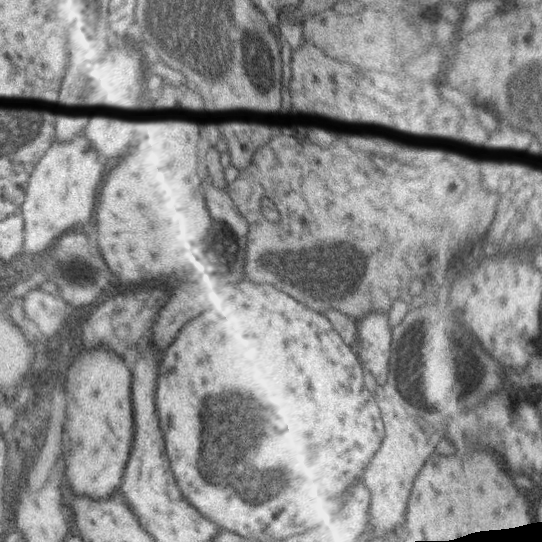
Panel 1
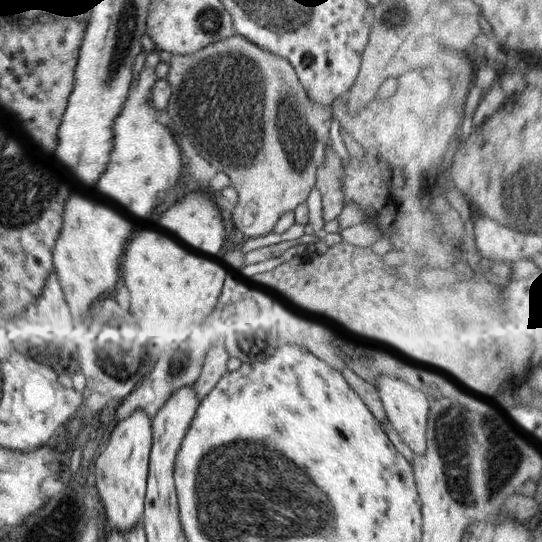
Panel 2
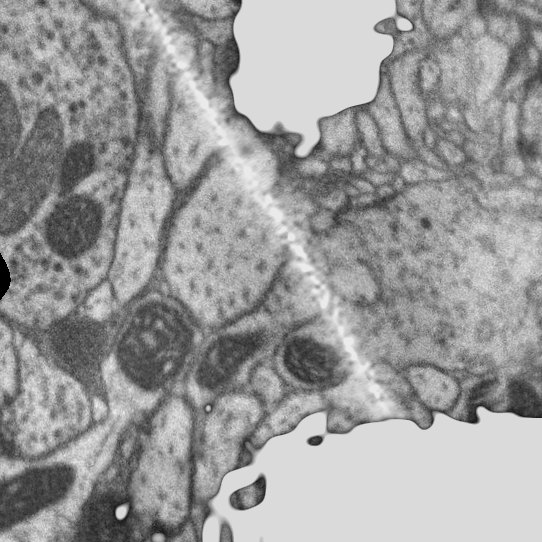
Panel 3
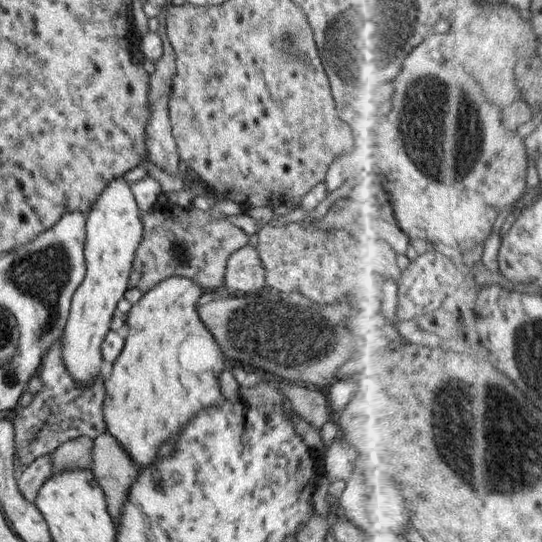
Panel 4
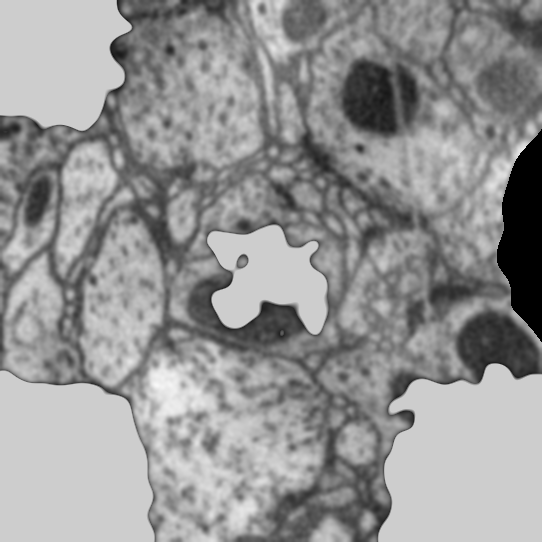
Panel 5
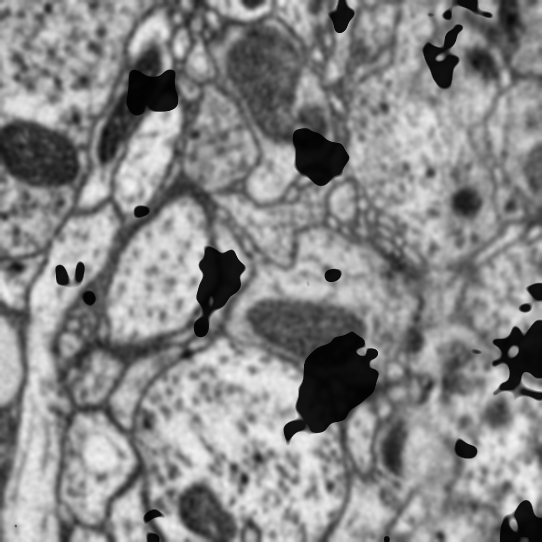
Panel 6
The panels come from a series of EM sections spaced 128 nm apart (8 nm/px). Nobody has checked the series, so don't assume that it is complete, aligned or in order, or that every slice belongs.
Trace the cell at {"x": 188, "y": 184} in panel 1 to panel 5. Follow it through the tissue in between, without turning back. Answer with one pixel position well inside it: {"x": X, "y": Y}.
{"x": 122, "y": 298}

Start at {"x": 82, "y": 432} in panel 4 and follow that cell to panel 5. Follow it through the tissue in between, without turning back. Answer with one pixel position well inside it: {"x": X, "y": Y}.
{"x": 37, "y": 370}

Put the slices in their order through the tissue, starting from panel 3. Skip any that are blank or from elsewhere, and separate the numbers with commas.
3, 2, 1, 6, 5, 4

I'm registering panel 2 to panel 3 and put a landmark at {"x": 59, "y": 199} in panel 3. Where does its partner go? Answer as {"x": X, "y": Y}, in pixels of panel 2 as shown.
{"x": 4, "y": 166}

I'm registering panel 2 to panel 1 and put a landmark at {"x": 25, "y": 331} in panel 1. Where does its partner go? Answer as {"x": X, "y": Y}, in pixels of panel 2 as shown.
{"x": 75, "y": 417}

